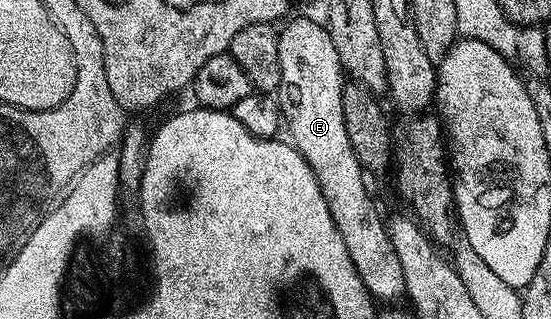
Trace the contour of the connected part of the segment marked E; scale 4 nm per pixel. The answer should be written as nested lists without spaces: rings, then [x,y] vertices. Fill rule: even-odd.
[[[305,17],[291,22],[285,30],[282,28],[279,33],[279,61],[281,63],[280,92],[285,93],[283,117],[287,122],[287,133],[289,129],[290,135],[293,136],[292,144],[303,160],[309,164],[319,183],[323,199],[329,204],[331,219],[343,239],[343,247],[347,247],[347,255],[351,255],[351,263],[355,263],[355,271],[359,271],[359,279],[363,279],[367,291],[378,302],[400,302],[397,300],[400,297],[402,300],[406,296],[403,263],[399,263],[399,255],[395,255],[386,224],[373,210],[373,201],[365,190],[366,174],[348,139],[346,124],[343,121],[343,95],[347,77],[341,68],[341,60],[335,51],[335,43],[331,43],[328,28],[324,24],[316,25]]]

